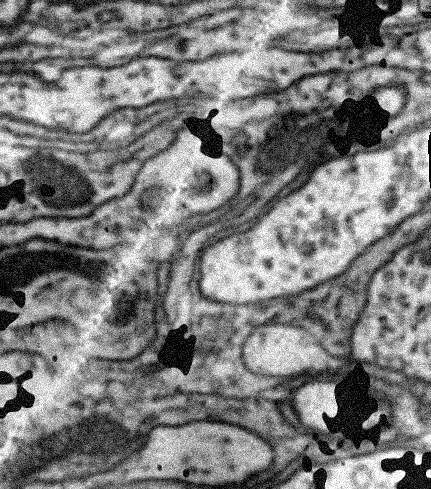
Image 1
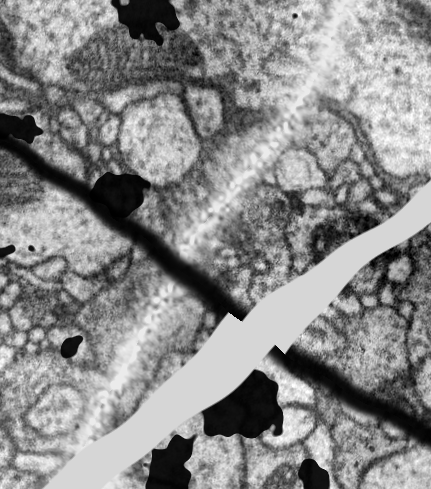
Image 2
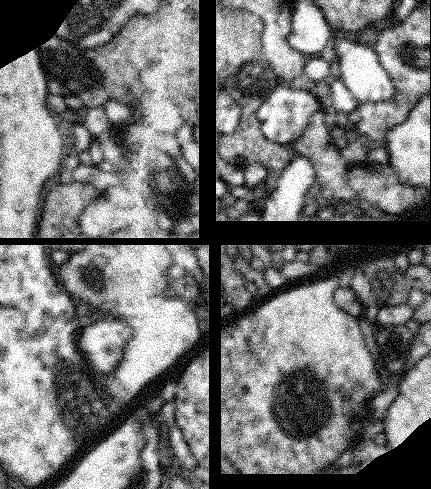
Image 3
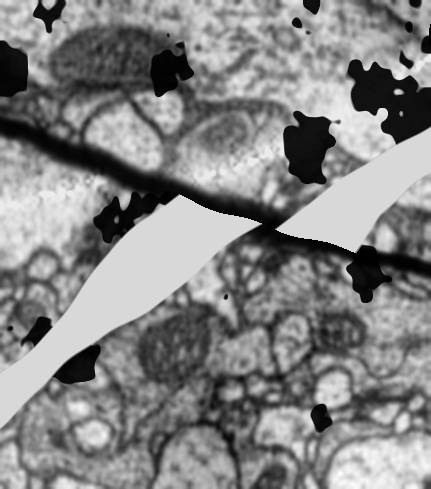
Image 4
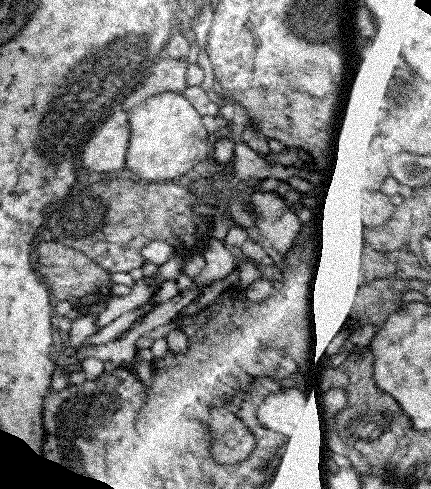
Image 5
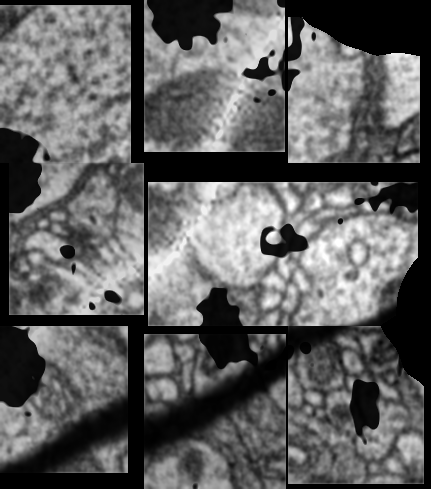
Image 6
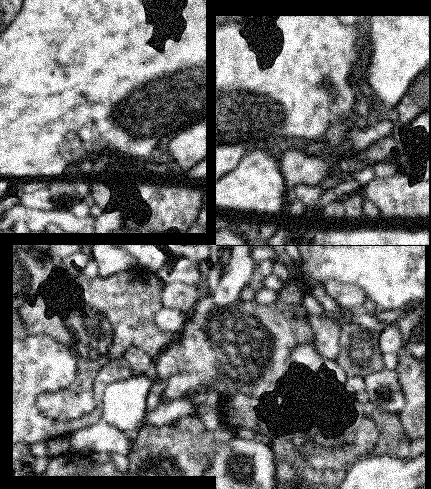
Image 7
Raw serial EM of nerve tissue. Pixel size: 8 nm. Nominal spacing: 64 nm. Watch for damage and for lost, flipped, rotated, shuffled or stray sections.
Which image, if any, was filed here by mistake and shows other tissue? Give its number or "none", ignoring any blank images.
1

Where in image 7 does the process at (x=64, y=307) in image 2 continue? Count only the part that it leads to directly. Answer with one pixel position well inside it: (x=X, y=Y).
(x=359, y=349)

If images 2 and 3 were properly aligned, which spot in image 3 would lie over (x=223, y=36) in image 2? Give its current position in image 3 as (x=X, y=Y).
(x=29, y=365)

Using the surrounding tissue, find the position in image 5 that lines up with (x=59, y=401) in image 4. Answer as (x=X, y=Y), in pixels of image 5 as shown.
(x=419, y=203)

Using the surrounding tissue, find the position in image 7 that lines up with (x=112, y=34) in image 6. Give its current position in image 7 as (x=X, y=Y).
(x=99, y=27)

